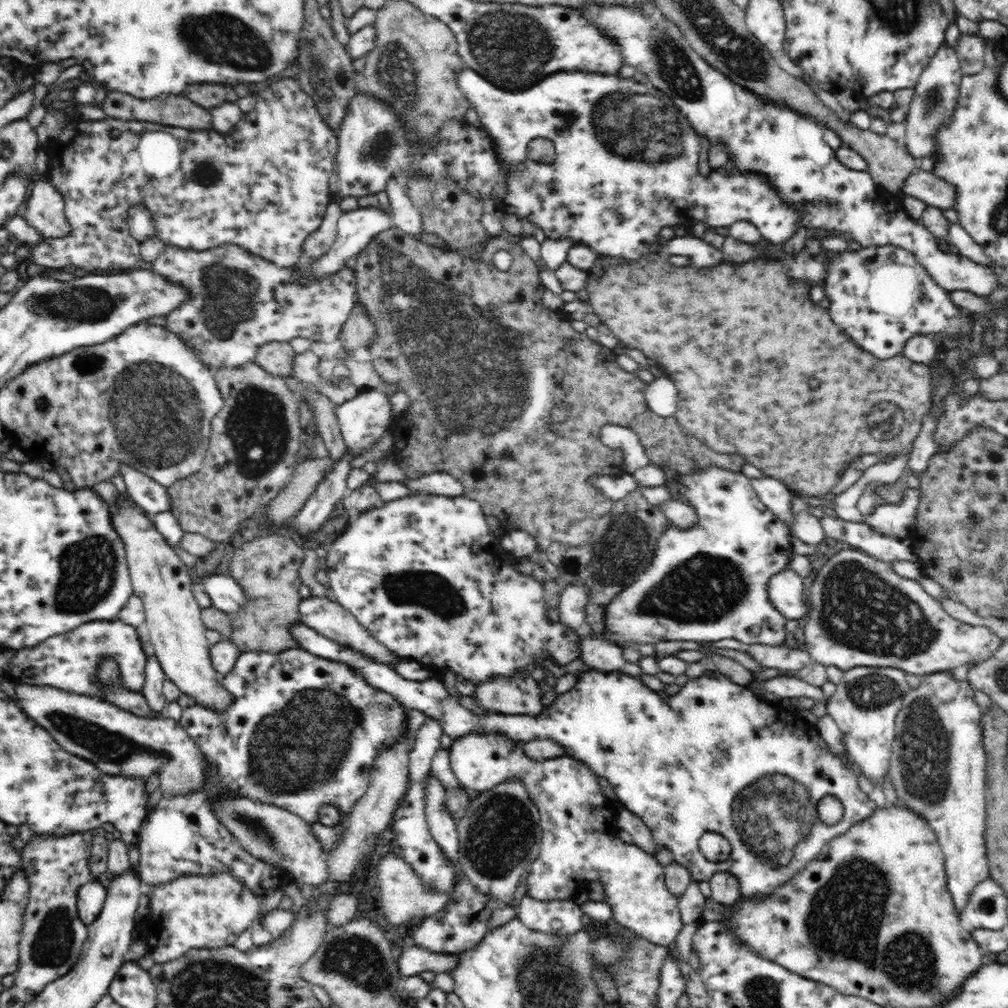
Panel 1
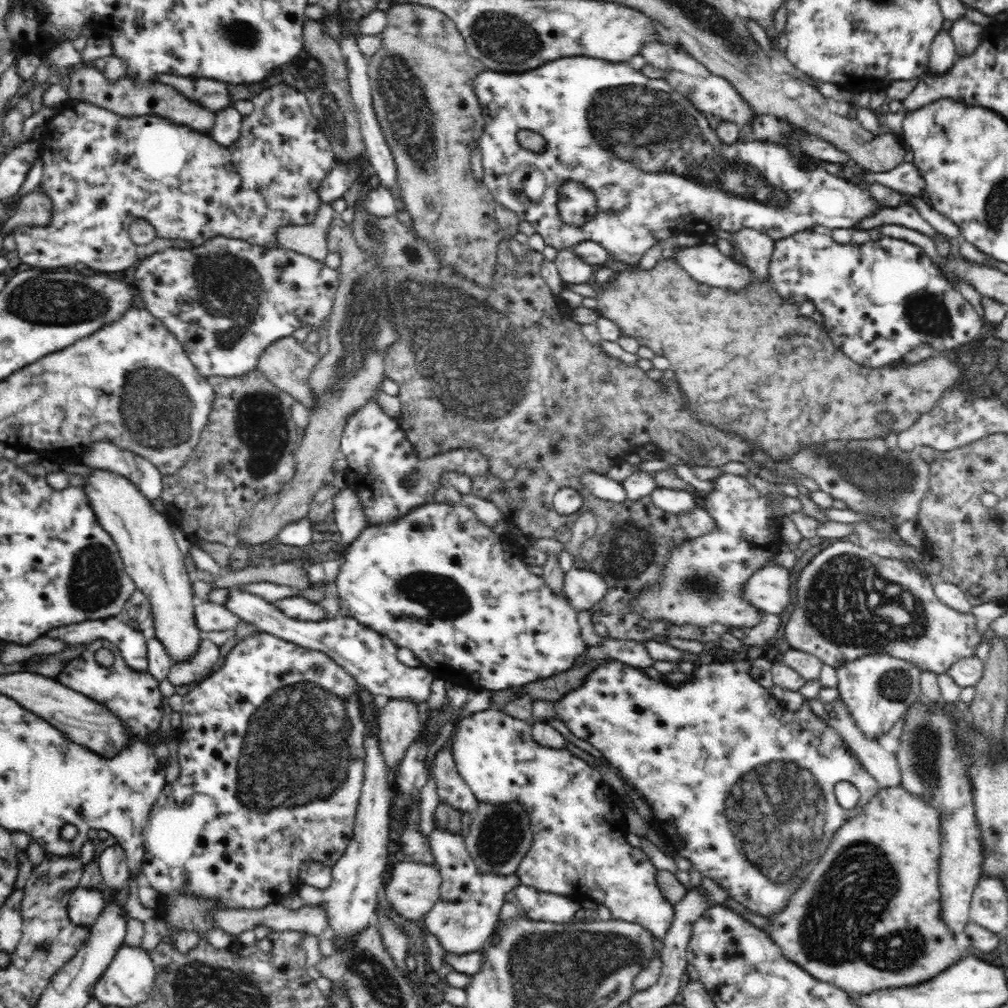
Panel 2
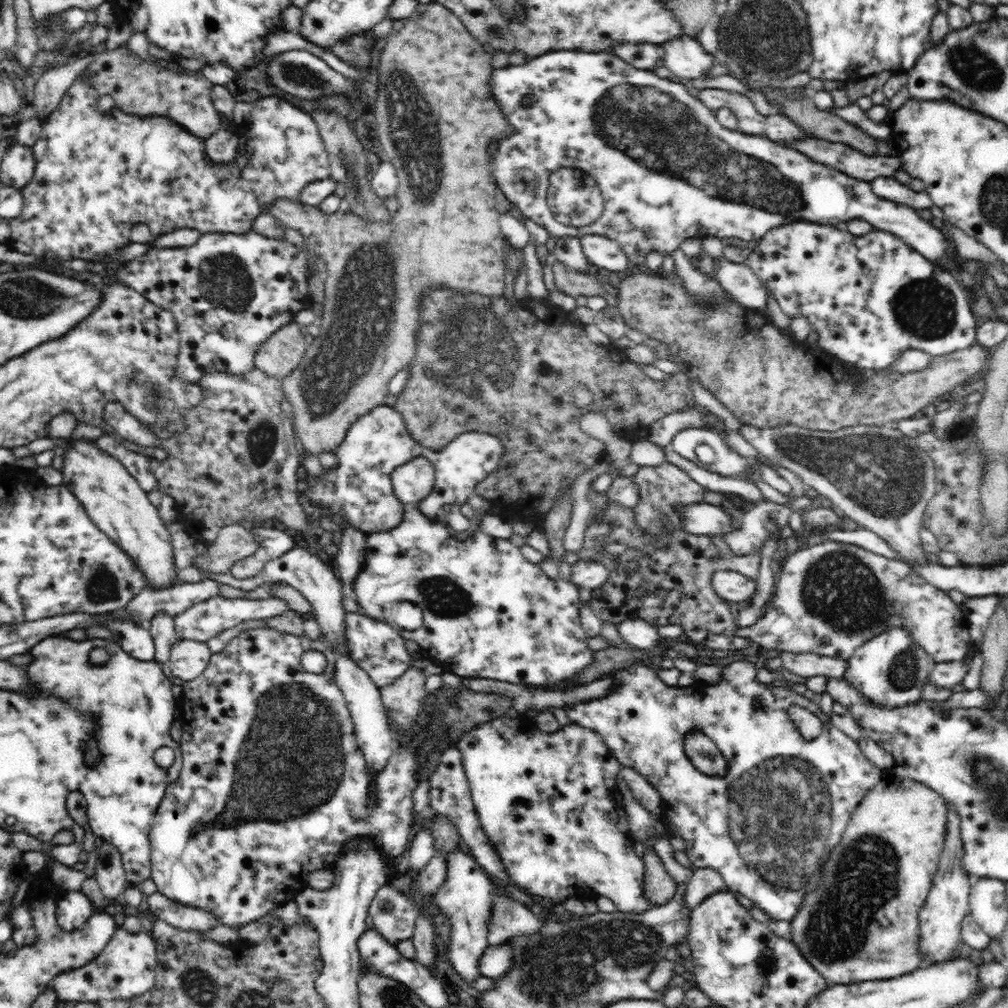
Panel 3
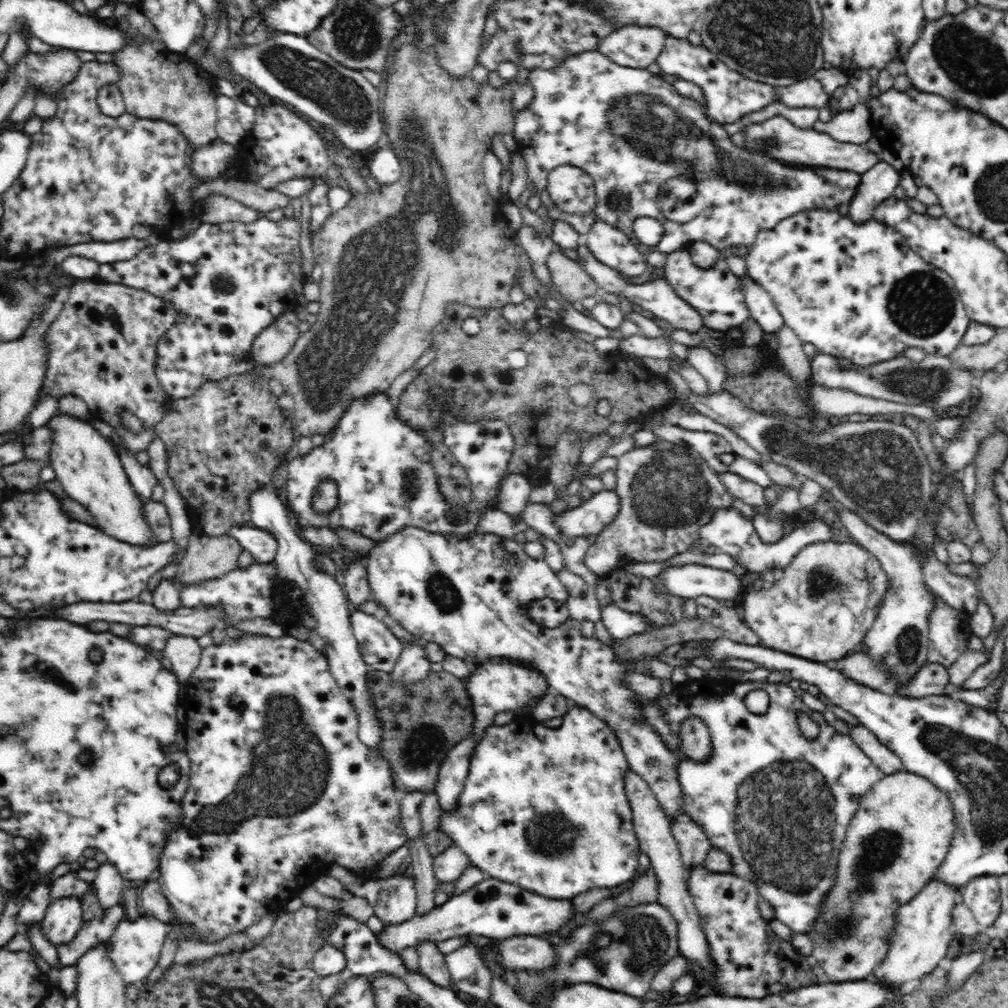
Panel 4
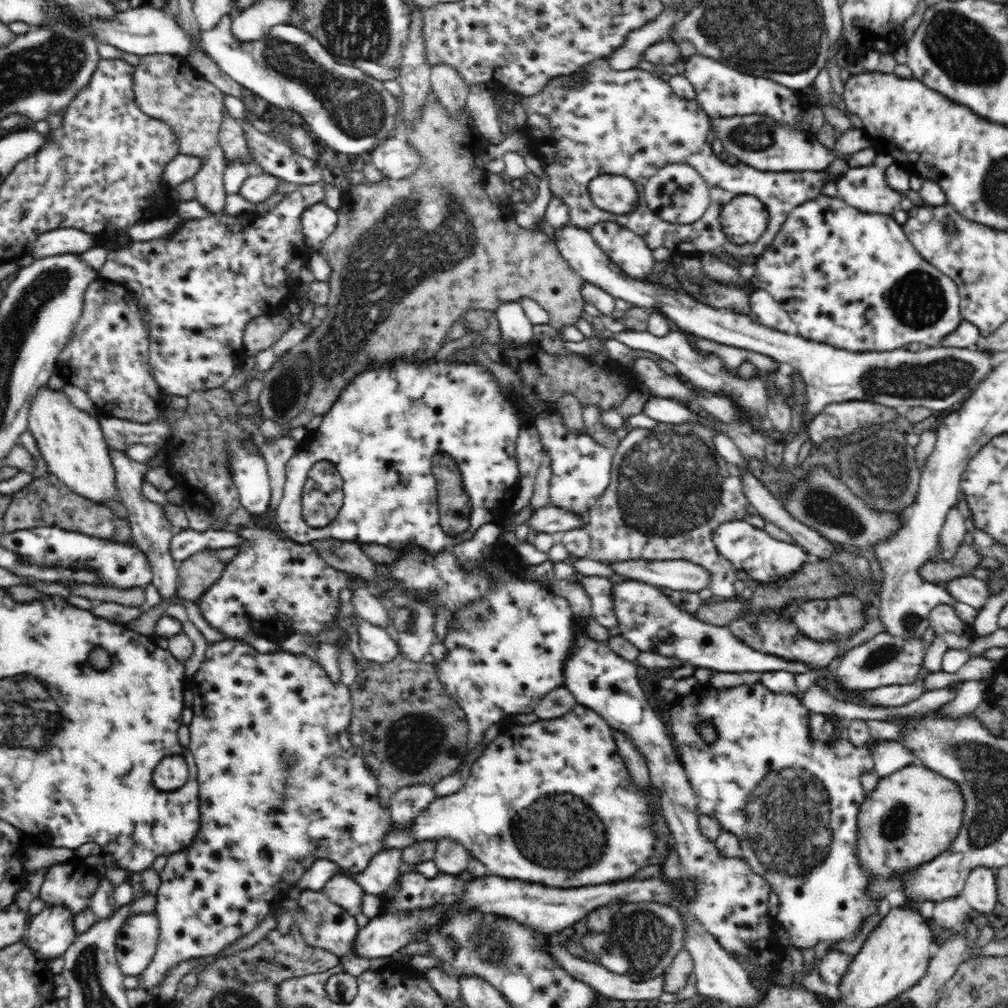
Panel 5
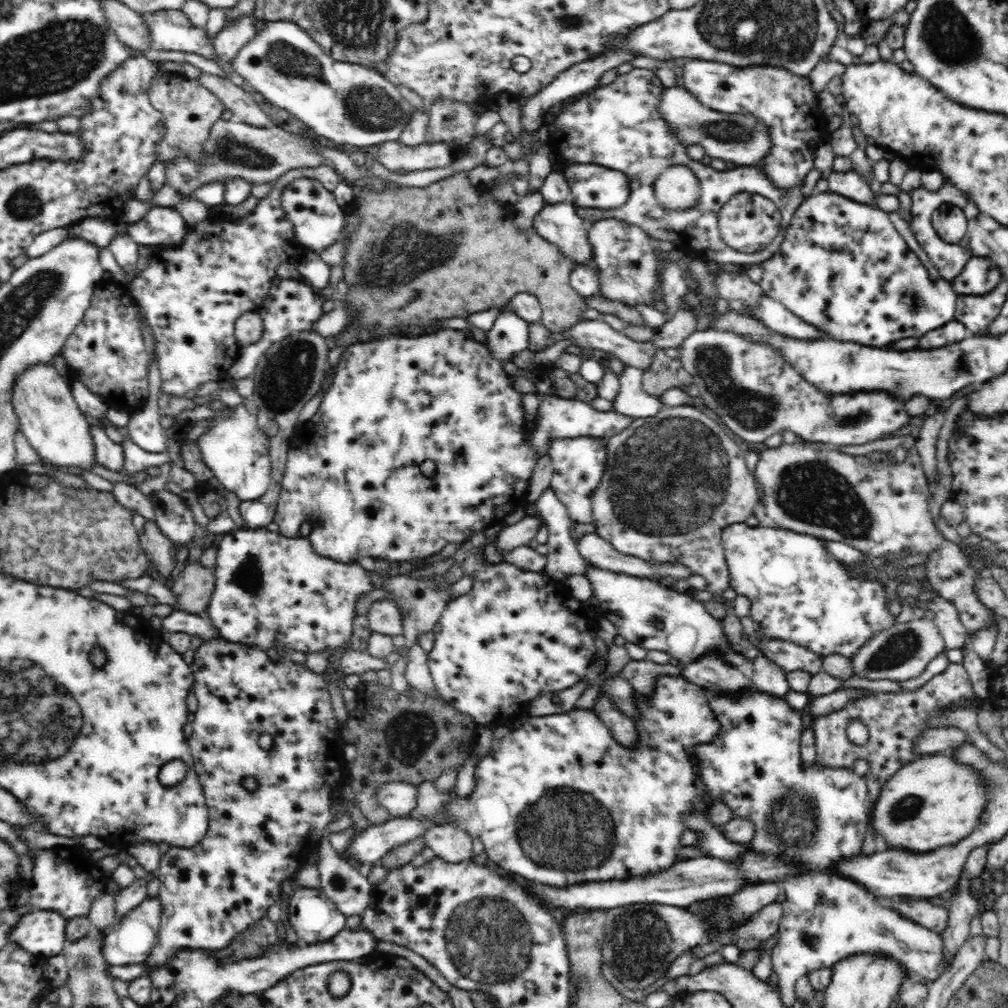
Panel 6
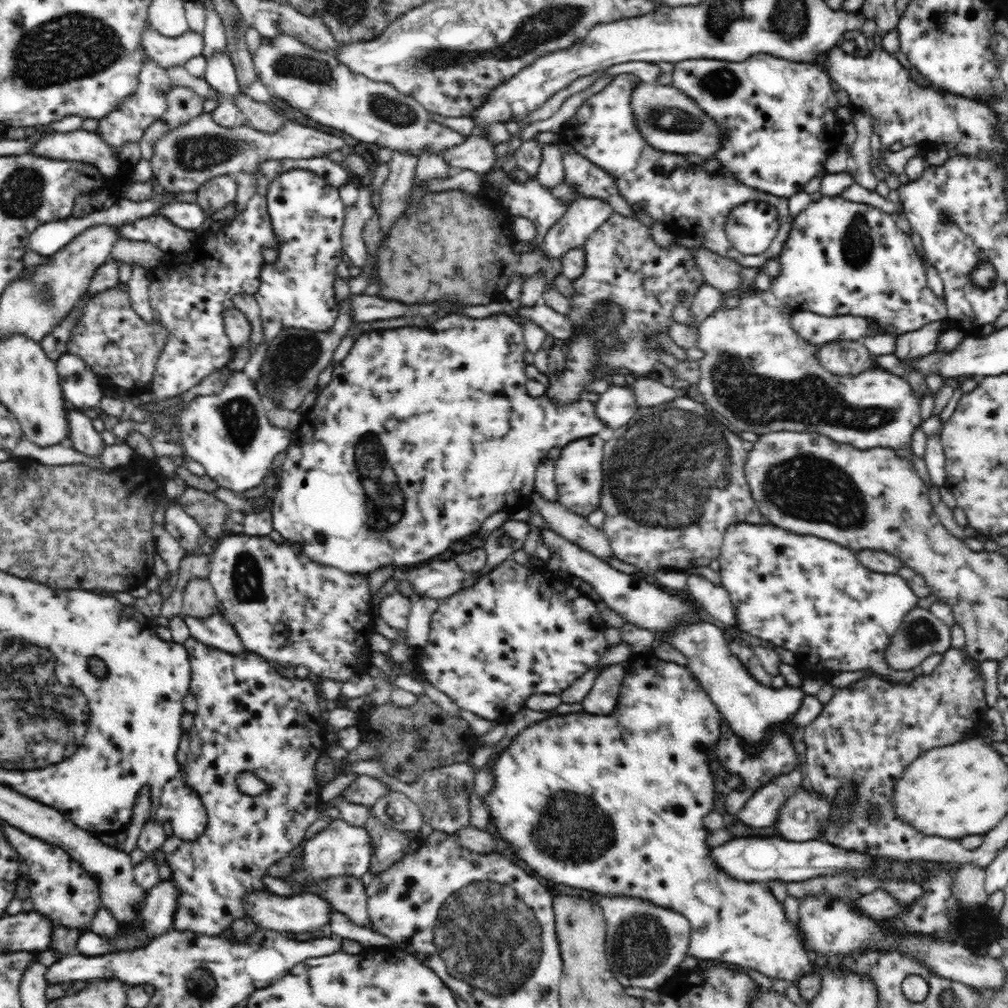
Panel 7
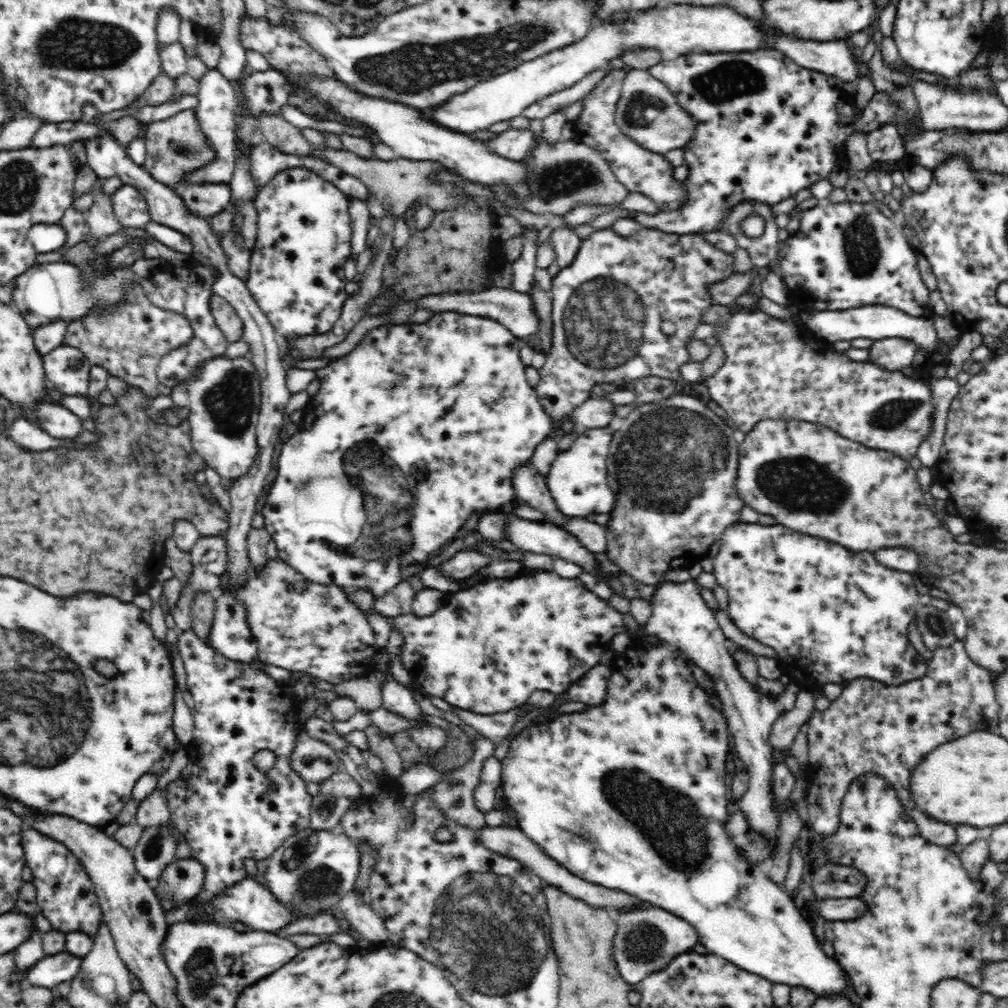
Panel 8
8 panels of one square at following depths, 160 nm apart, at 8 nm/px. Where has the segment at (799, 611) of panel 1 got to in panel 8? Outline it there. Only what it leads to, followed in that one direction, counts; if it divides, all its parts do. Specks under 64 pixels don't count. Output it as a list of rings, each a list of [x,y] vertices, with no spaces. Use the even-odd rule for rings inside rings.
[[[531,463],[522,464],[512,472],[514,473],[512,486],[516,496],[525,500],[532,508],[539,510],[550,523],[564,529],[564,524],[570,520],[570,517],[558,509],[556,501],[546,486],[545,477]]]

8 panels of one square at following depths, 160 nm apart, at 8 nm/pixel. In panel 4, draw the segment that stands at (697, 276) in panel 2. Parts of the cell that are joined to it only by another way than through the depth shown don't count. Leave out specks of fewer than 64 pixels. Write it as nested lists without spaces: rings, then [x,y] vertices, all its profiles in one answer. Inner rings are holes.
[[[747,274],[739,276],[738,279],[743,288],[745,303],[751,318],[763,328],[764,333],[774,333],[782,325],[785,325],[785,321],[782,319],[780,311],[776,309],[768,291],[764,290]]]

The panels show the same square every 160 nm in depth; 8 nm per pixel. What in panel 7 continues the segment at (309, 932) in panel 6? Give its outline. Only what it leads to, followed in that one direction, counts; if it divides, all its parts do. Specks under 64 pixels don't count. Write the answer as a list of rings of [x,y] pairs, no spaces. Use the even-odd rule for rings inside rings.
[[[252,890],[250,894],[246,894],[244,909],[246,909],[246,914],[250,915],[261,928],[282,932],[282,934],[289,932],[301,934],[323,930],[328,926],[330,914],[334,911],[331,904],[320,895],[303,892],[284,898],[284,896],[276,896],[269,890],[264,890],[264,892]]]

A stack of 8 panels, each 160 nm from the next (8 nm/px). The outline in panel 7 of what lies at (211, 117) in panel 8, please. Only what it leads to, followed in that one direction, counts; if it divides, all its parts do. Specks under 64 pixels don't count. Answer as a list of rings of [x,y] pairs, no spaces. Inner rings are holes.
[[[227,51],[214,53],[207,58],[204,79],[216,89],[216,108],[210,112],[214,123],[232,128],[240,123],[240,114],[235,105],[235,96],[240,93],[236,67]]]

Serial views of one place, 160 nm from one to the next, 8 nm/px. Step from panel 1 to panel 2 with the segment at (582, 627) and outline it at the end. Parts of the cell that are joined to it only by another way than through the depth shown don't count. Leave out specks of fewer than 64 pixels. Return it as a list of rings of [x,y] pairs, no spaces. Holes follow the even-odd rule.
[[[575,566],[565,572],[562,593],[576,612],[589,611],[594,604],[604,598],[607,590],[604,577],[597,572],[577,569]]]

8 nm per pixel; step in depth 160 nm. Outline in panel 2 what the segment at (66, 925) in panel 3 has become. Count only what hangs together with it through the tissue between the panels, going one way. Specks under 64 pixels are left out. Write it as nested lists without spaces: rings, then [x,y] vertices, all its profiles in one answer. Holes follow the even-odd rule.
[[[78,886],[68,900],[68,917],[74,925],[90,927],[103,913],[109,894],[104,889]]]

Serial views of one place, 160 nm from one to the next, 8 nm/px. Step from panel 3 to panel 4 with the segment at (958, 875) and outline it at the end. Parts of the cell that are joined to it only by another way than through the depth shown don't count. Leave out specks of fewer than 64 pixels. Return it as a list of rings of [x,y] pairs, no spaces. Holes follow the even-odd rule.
[[[932,879],[912,900],[902,904],[894,919],[896,919],[895,932],[890,938],[890,950],[886,958],[876,966],[876,970],[868,979],[876,979],[894,992],[898,992],[902,984],[916,980],[924,974],[930,974],[938,967],[938,962],[946,956],[948,946],[955,936],[952,924],[952,908],[956,906],[958,889],[938,879]]]

